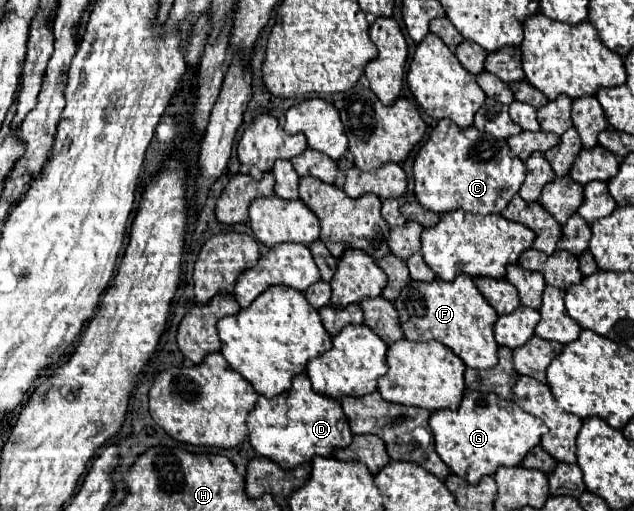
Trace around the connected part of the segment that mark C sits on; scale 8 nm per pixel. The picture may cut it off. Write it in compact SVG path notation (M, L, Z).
M439 121L429 141L421 147L413 163L417 201L435 211L447 213L465 209L469 213L501 213L525 181L525 163L515 157L507 141L479 133L475 127L459 129L453 121Z

